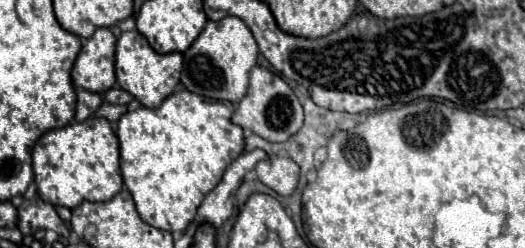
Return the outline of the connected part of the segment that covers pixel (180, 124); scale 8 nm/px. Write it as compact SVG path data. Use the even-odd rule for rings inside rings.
M180 89L166 97L156 109L140 107L120 117L116 127L120 141L120 173L142 221L162 231L186 231L186 227L196 219L196 209L202 199L220 183L232 161L244 153L242 129L230 121L230 115L230 105L206 101L200 95Z

